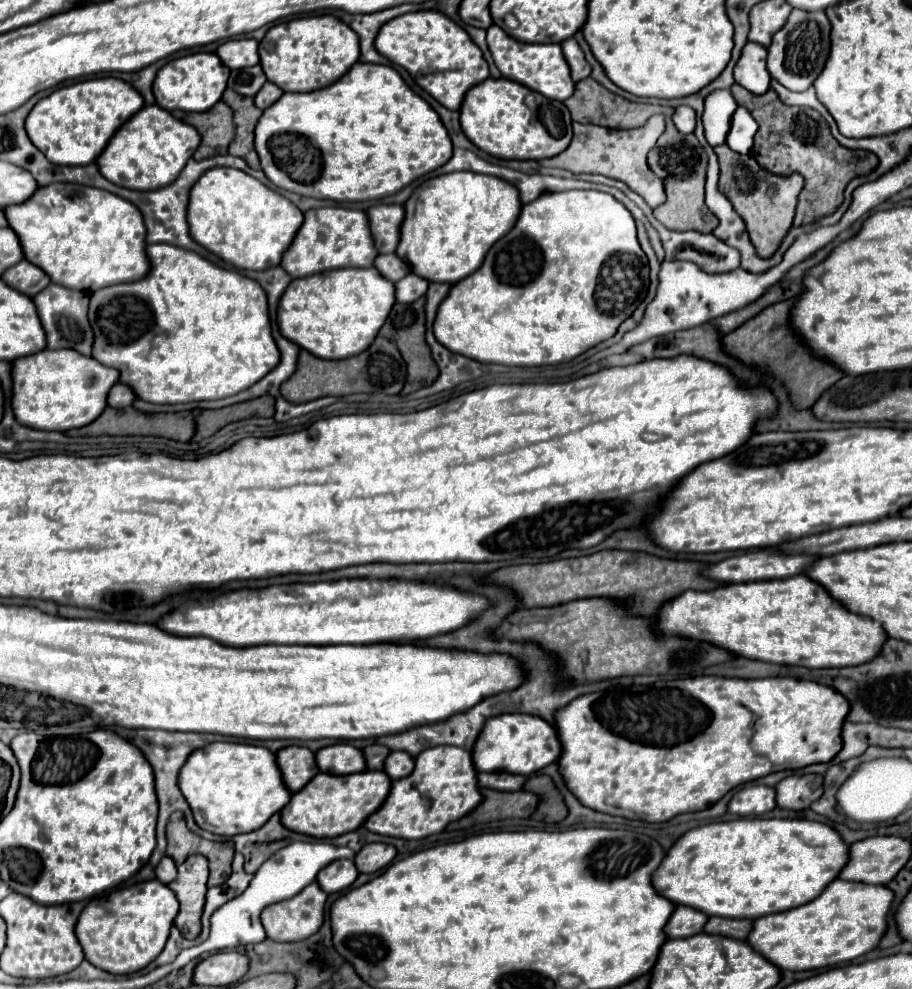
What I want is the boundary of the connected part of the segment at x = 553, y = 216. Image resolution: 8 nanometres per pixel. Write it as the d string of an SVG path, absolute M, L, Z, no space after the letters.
M568 190L568 192L554 192L536 198L532 204L522 206L522 212L514 224L514 228L502 236L486 254L482 266L464 280L452 284L448 296L442 300L436 320L434 320L434 336L444 344L448 350L468 356L478 362L488 364L506 364L506 366L546 366L546 364L560 364L576 358L578 354L586 352L590 346L614 336L616 328L632 314L634 306L646 296L648 290L648 260L636 240L636 224L632 214L620 204L614 196L596 192L596 190Z

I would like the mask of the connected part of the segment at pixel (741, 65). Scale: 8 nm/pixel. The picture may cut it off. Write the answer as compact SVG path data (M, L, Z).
M748 42L734 66L734 80L752 94L764 94L770 88L770 74L766 70L766 48L758 42Z

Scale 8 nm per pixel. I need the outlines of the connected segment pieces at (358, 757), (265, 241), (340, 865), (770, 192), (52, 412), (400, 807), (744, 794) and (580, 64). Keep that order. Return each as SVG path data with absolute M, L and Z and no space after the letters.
M334 744L316 752L316 762L322 772L328 774L354 774L366 770L362 750L350 744Z
M236 168L206 170L190 188L190 236L236 268L266 270L278 266L280 252L288 248L292 232L300 228L300 216L304 214L288 198Z
M342 858L342 860L334 860L326 868L322 868L316 876L316 882L320 884L320 888L326 894L332 894L332 892L342 892L348 886L352 886L356 876L358 876L358 870L356 870L354 862L348 858Z
M726 144L716 146L714 152L718 154L718 164L720 164L718 190L724 192L724 196L732 202L734 210L746 222L746 230L750 234L750 240L752 240L758 256L760 258L772 256L778 250L778 244L786 236L788 228L792 226L798 194L804 186L802 176L790 174L784 178L784 176L770 174L750 154L738 154L738 152L730 150Z
M48 348L44 352L36 352L32 356L14 360L10 374L12 374L12 410L16 420L30 428L58 430L58 432L82 428L94 422L106 408L104 396L108 394L108 388L112 388L112 384L118 382L118 372L114 368L102 366L90 356L78 354L74 350L48 350Z
M456 746L428 748L428 752L420 752L420 756L416 756L416 768L410 776L392 782L386 804L382 804L382 808L376 810L364 826L376 834L420 840L442 832L450 822L470 814L480 802L482 794L472 752Z
M748 784L732 796L728 810L738 816L762 816L776 806L774 800L774 788L764 784Z
M568 38L568 40L562 42L562 50L564 50L566 62L568 62L570 70L572 70L572 80L574 80L574 82L580 82L580 80L588 78L590 72L592 72L592 68L590 68L590 64L586 62L584 52L582 52L582 48L578 46L578 42L576 42L574 38Z

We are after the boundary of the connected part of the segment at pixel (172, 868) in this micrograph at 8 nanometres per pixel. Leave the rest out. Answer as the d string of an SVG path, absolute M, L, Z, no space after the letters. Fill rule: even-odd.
M164 856L160 860L160 864L156 866L156 878L164 884L170 884L174 878L176 878L176 864L170 856Z

